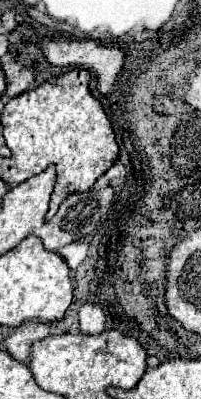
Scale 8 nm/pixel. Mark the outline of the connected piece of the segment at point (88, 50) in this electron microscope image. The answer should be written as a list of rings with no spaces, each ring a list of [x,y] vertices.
[[[42,41],[46,59],[56,67],[84,67],[98,77],[98,89],[112,93],[118,83],[126,57],[116,47],[104,47],[96,41]]]

